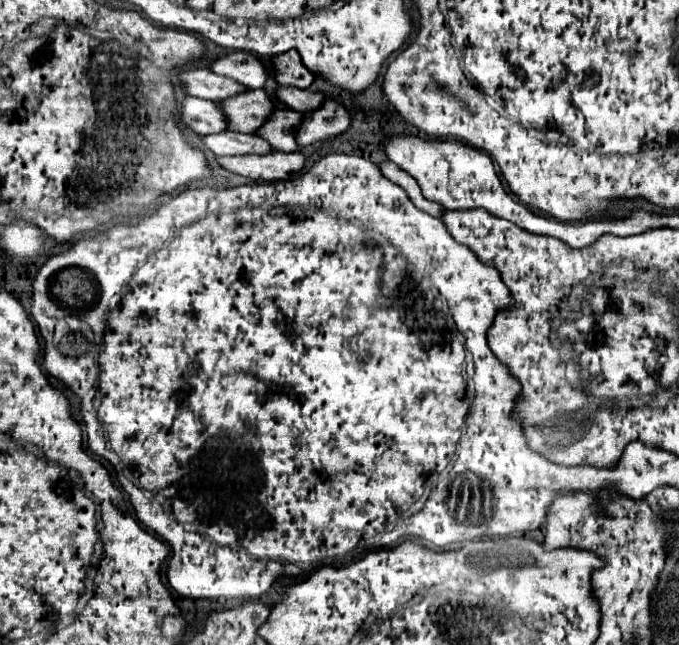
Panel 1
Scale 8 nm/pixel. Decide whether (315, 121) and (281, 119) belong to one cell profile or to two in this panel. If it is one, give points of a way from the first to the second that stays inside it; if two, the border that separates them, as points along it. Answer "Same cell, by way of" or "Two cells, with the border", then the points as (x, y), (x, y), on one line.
Two cells, with the border (300, 150), (297, 141), (297, 129), (298, 126), (302, 123), (304, 113)

